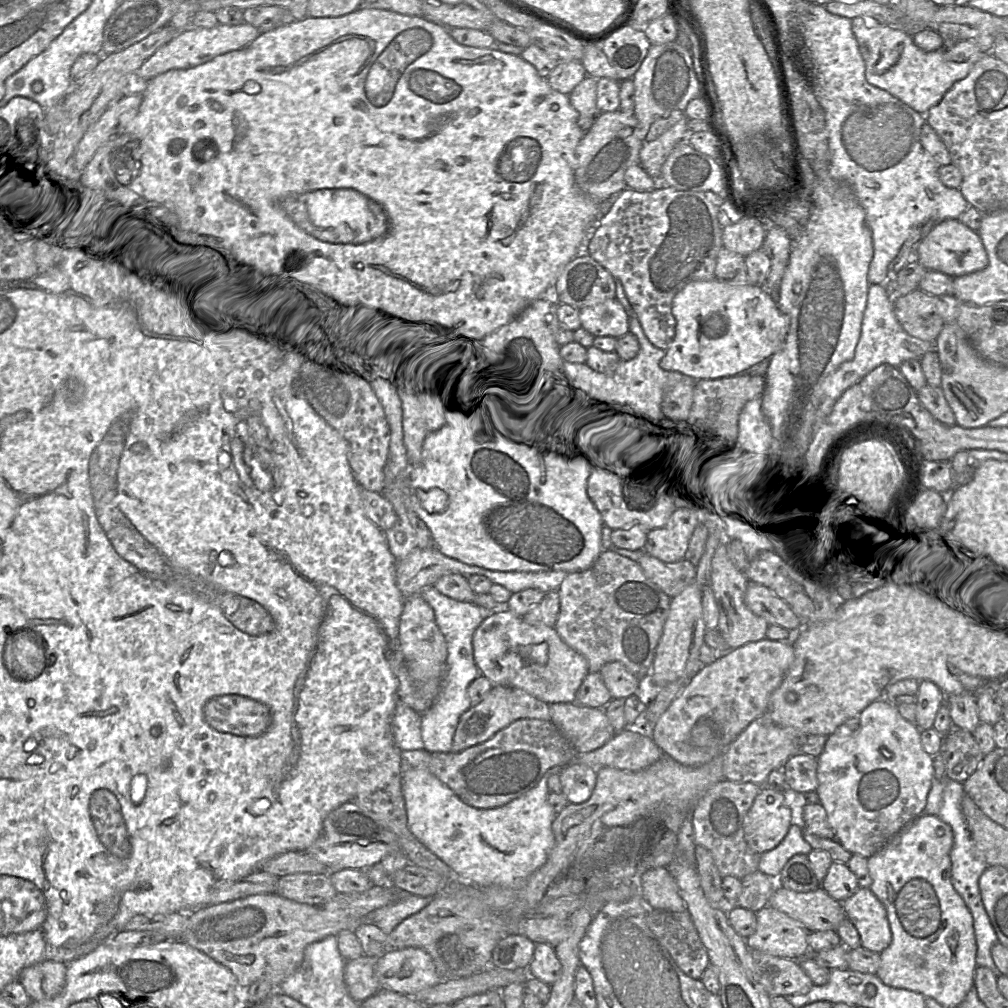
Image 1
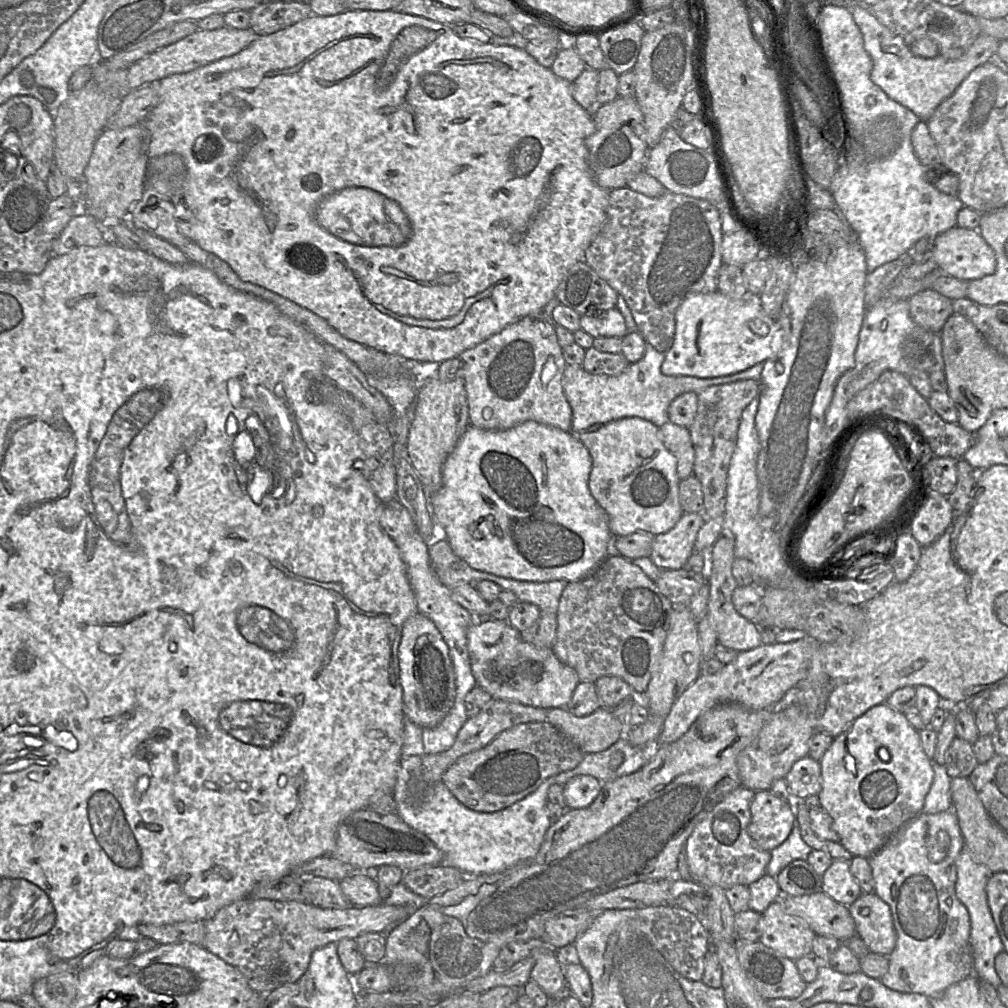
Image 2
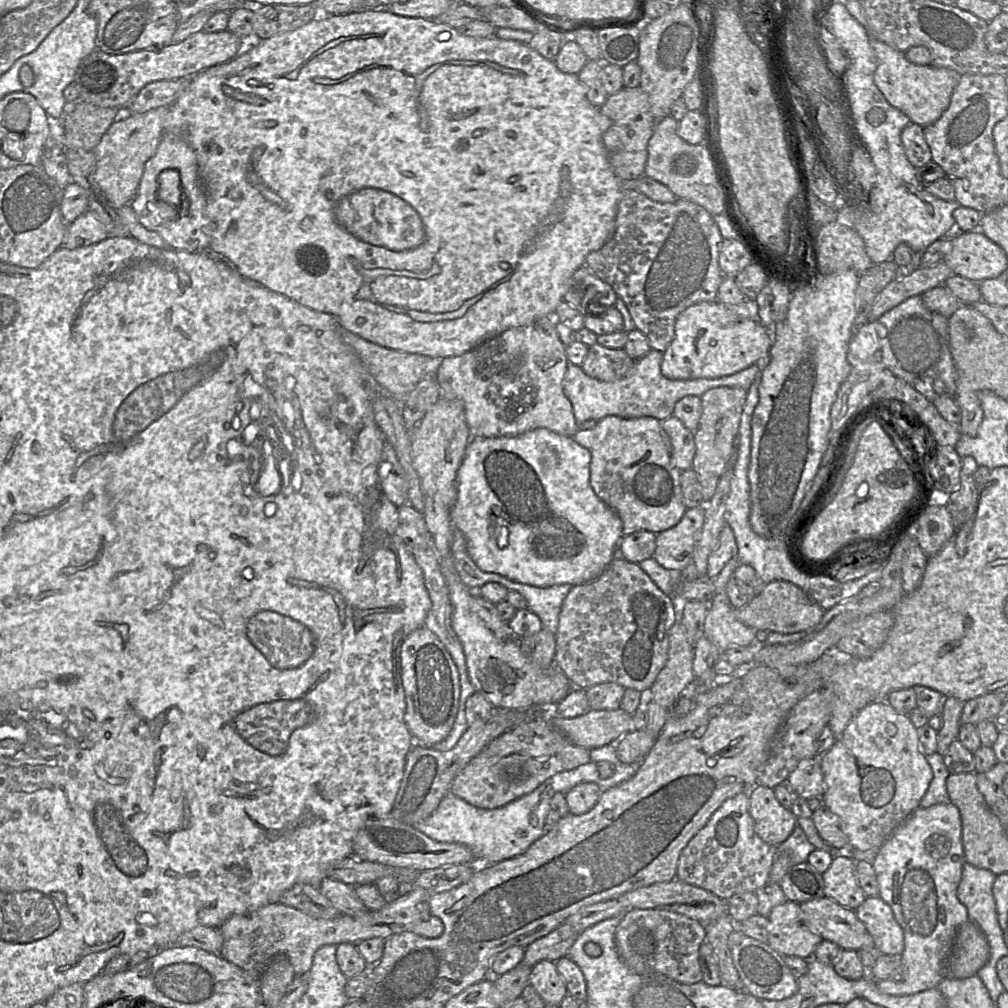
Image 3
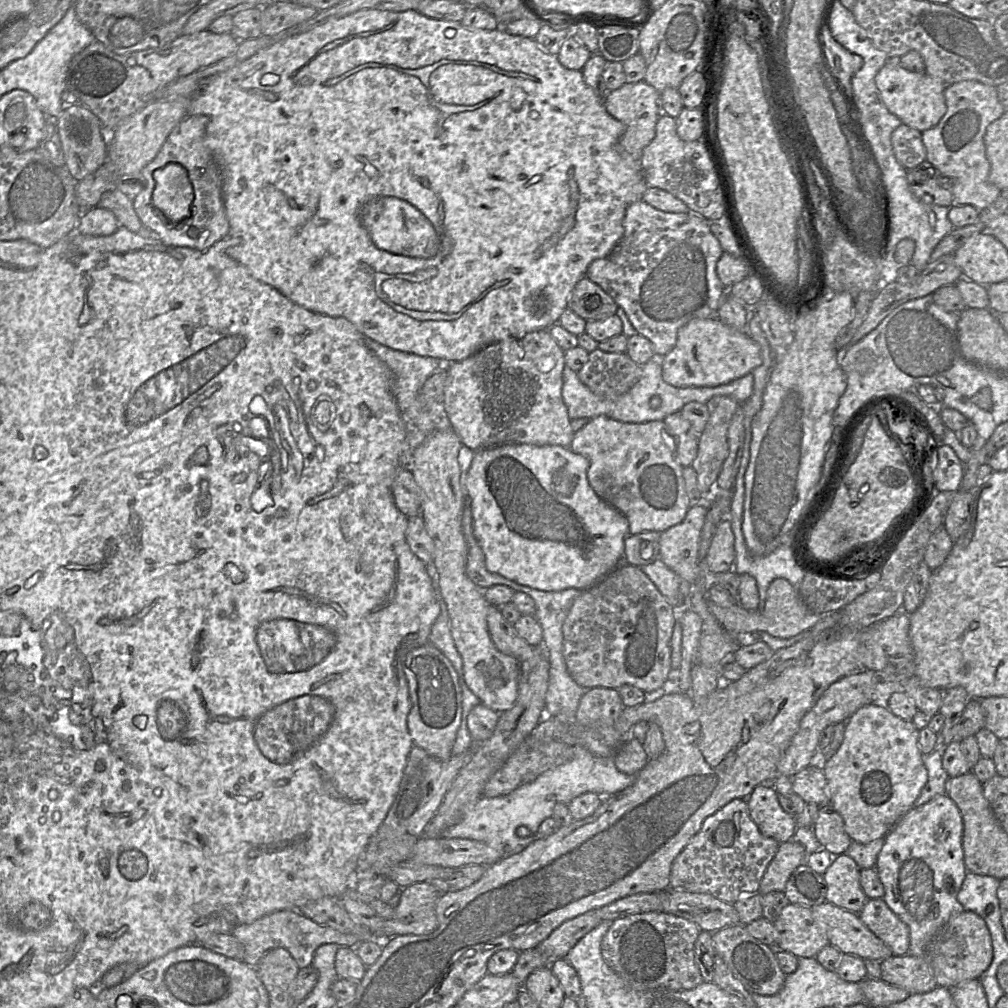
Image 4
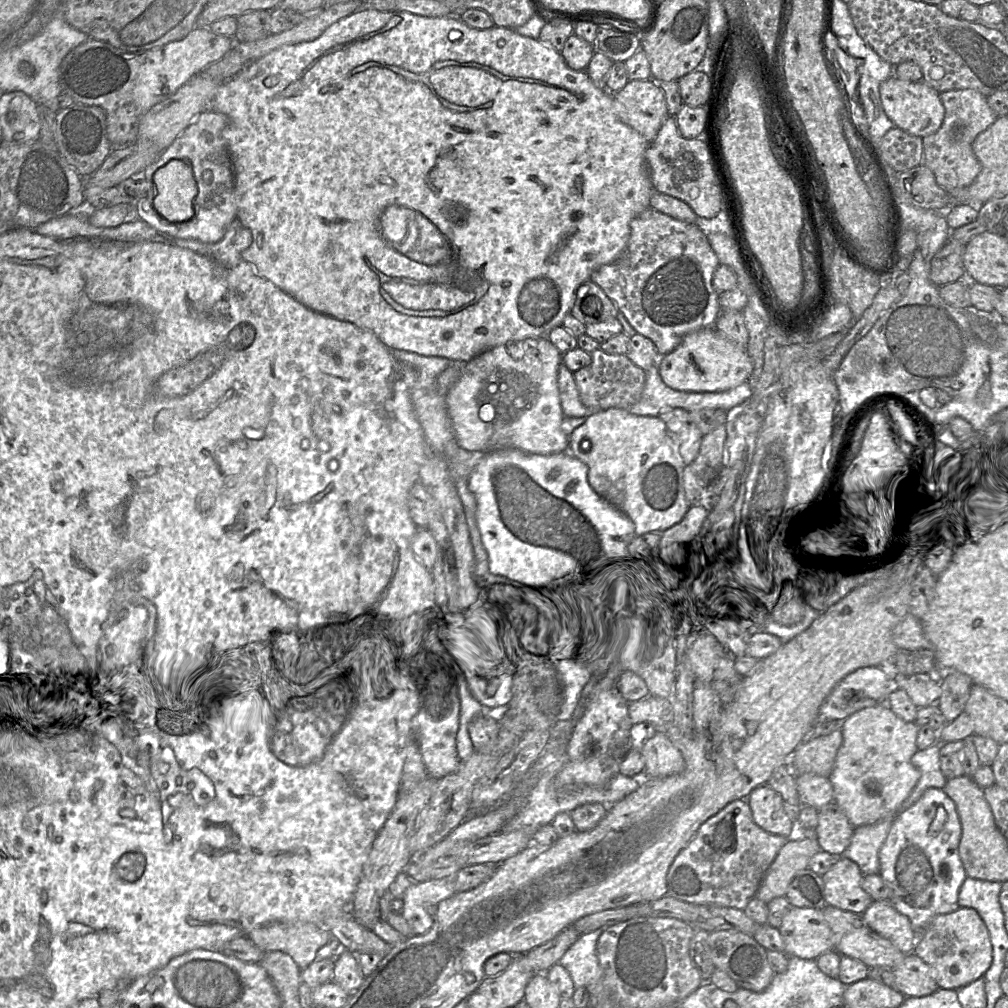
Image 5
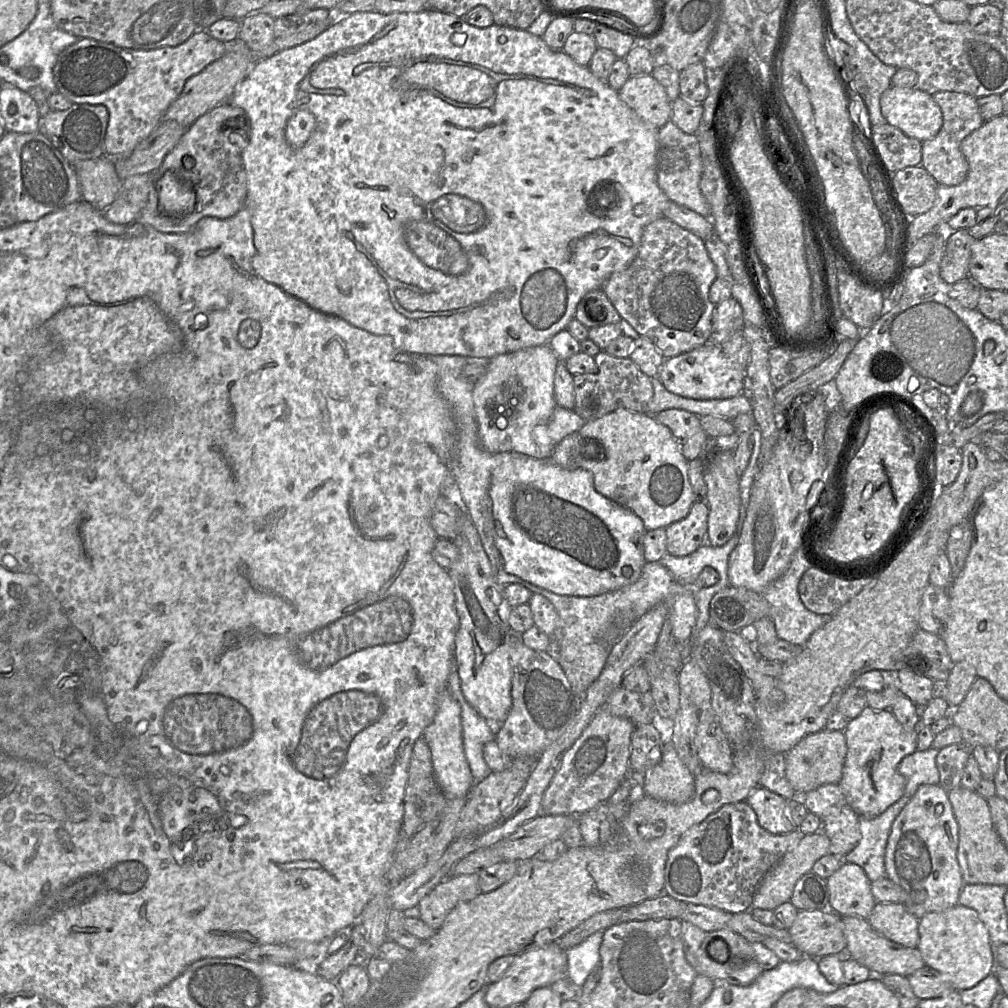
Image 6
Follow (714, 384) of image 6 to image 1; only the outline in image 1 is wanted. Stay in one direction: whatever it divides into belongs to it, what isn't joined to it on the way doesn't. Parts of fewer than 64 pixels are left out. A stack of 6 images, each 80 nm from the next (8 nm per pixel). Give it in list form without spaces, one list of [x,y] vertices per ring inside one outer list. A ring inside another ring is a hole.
[[[716,278],[686,284],[672,300],[672,314],[676,322],[675,336],[659,366],[695,380],[739,375],[757,363],[770,359],[783,348],[789,330],[788,316],[779,309],[775,299],[763,286],[750,283],[729,285]]]

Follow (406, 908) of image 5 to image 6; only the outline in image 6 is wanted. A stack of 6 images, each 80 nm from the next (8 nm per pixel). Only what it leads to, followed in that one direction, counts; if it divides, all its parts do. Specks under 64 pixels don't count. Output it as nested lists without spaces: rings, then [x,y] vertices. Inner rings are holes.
[[[477,873],[449,877],[420,900],[417,905],[419,919],[432,929],[438,930],[451,910],[480,894]]]

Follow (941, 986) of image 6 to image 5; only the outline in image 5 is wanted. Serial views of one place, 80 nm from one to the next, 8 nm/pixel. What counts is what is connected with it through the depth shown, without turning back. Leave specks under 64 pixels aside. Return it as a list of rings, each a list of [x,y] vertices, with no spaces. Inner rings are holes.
[[[914,952],[906,954],[902,963],[892,969],[896,989],[906,997],[921,997],[932,994],[940,987],[933,970]]]

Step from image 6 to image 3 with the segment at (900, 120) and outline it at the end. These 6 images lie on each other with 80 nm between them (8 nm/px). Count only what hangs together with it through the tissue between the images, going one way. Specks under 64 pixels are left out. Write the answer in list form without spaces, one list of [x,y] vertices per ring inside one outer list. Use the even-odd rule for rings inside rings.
[[[870,33],[868,37],[878,60],[873,81],[886,100],[908,116],[912,123],[922,127],[935,123],[948,108],[952,93],[962,75],[950,68],[913,64],[906,59],[903,52],[879,41]]]

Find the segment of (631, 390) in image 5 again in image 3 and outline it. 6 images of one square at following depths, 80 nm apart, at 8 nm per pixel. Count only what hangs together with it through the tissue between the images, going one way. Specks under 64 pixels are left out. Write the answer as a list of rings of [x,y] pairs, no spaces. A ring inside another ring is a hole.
[[[595,343],[588,348],[580,367],[590,378],[601,382],[613,382],[623,378],[633,363],[624,349],[604,348]]]

